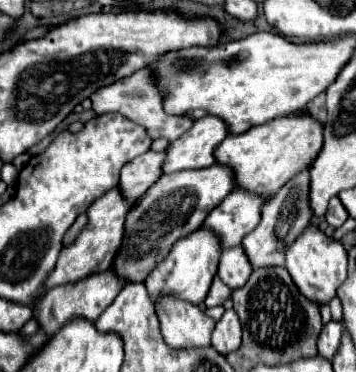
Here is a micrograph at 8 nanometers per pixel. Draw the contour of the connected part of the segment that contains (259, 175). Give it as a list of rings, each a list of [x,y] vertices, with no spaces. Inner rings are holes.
[[[311,113],[307,115],[285,115],[279,119],[271,119],[271,123],[263,123],[259,127],[251,127],[251,131],[245,131],[243,135],[229,135],[217,149],[215,149],[215,159],[217,163],[229,165],[235,171],[235,187],[243,187],[261,195],[273,195],[287,183],[287,179],[293,179],[303,167],[309,167],[315,157],[319,155],[323,147],[323,123],[313,117]]]

